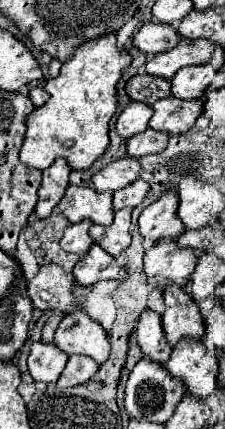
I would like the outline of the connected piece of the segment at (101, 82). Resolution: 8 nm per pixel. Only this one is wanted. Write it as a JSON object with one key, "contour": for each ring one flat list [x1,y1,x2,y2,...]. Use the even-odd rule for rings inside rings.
{"contour":[[107,33,79,45,71,59,63,63,59,77,45,83,45,91,49,93,47,103,27,117,27,135,21,147,21,161,43,171,57,157,65,157,71,169,89,169,109,145,107,125,117,109,115,85,129,63,131,55,129,51,117,47,115,33],[63,141,73,141,73,145,65,147]]}

